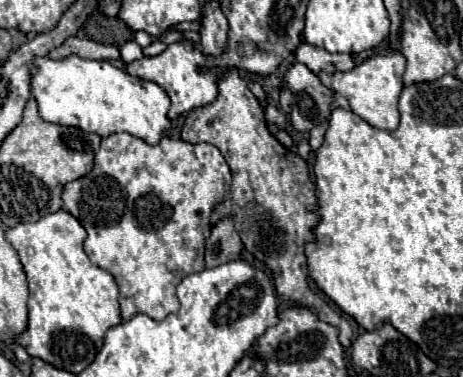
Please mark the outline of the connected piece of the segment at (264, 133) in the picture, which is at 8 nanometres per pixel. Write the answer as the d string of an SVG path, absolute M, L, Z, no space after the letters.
M224 69L218 75L216 101L188 113L182 127L182 139L188 143L216 145L224 155L228 167L232 169L230 191L226 199L212 211L210 223L216 225L220 219L230 215L234 227L242 237L244 249L272 271L278 295L312 311L320 309L316 313L320 317L324 315L328 323L338 327L340 343L346 349L346 361L350 361L350 325L346 323L346 319L336 315L322 299L318 299L308 283L304 245L306 241L310 241L310 237L314 237L310 233L310 227L318 223L318 215L314 213L316 195L308 165L298 153L286 149L268 131L264 109L254 93L248 89L248 83L240 77L238 69Z

